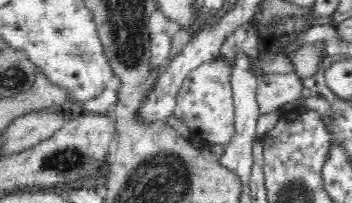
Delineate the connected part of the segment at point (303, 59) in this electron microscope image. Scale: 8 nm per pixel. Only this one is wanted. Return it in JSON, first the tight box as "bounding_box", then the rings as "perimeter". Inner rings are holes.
{"bounding_box":[288,41,329,80],"perimeter":[[[313,41],[304,44],[300,49],[288,55],[294,66],[296,75],[302,80],[314,77],[321,68],[323,61],[329,56],[327,41]]]}

